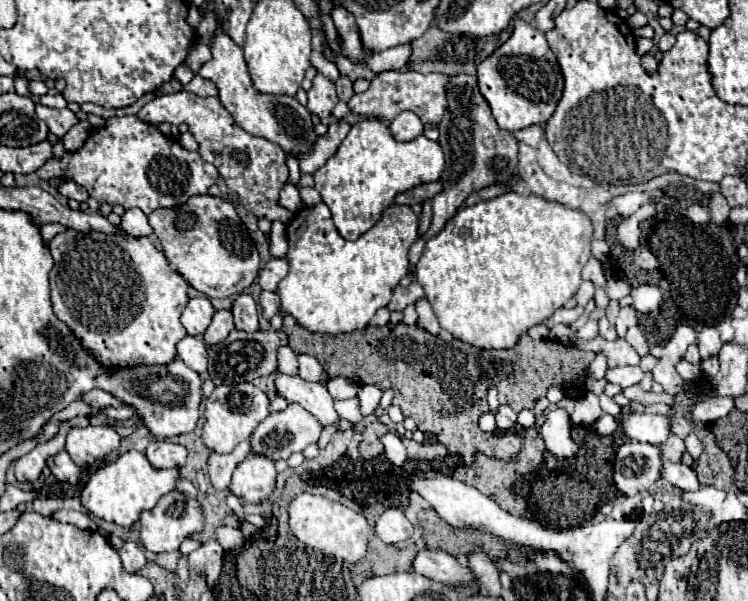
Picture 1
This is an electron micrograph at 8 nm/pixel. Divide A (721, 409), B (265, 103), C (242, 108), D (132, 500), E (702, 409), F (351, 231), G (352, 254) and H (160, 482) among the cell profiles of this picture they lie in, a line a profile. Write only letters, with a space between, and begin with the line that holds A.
A E
B C
D H
F
G

